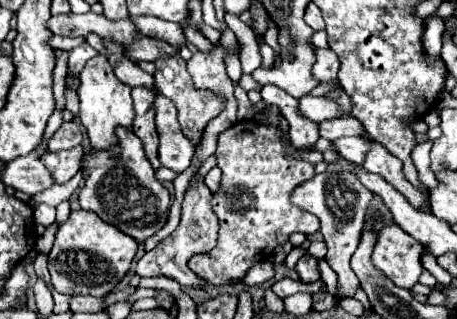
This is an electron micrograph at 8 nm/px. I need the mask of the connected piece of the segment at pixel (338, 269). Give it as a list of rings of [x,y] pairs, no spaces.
[[[340,159],[338,163],[328,165],[328,169],[324,173],[306,181],[306,185],[300,185],[292,197],[292,201],[298,207],[302,207],[310,213],[316,213],[316,217],[322,223],[320,233],[324,235],[324,243],[328,247],[326,263],[338,275],[338,281],[336,281],[336,287],[338,287],[336,297],[338,299],[354,297],[356,289],[360,287],[358,277],[350,269],[350,257],[354,255],[354,249],[358,247],[358,237],[360,237],[366,213],[368,213],[368,205],[372,201],[372,193],[350,173],[352,167],[354,165],[350,165],[350,161]]]

